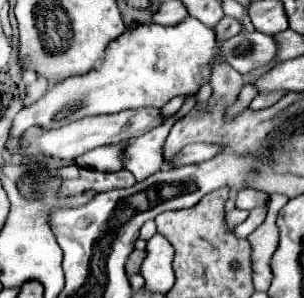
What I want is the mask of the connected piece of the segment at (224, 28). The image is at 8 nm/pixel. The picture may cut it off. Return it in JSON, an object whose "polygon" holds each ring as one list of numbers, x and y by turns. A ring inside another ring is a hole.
{"polygon":[[223,16,223,18,217,22,215,30,217,30,217,36,219,36,221,40,225,40,225,38,229,38,229,36,235,36,237,32,241,32,241,30,243,30,243,26,241,26,241,22,239,22,237,18]]}

